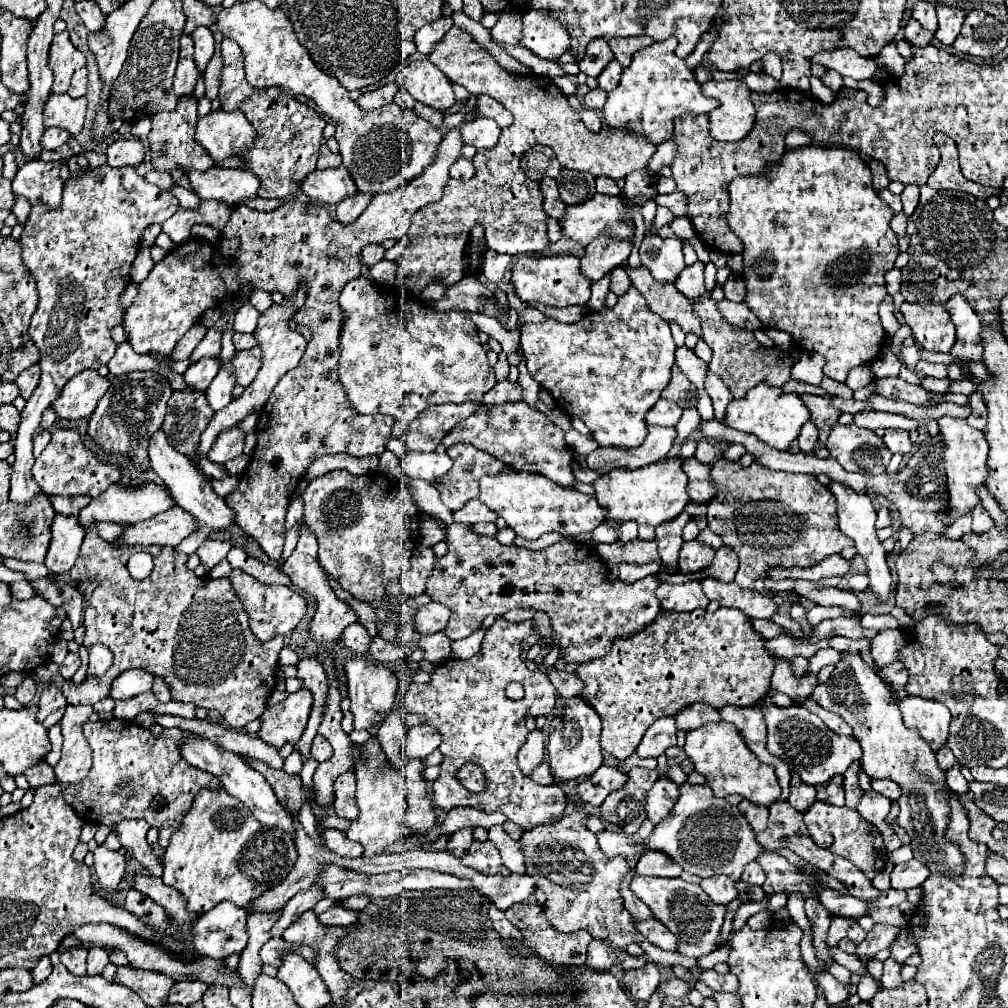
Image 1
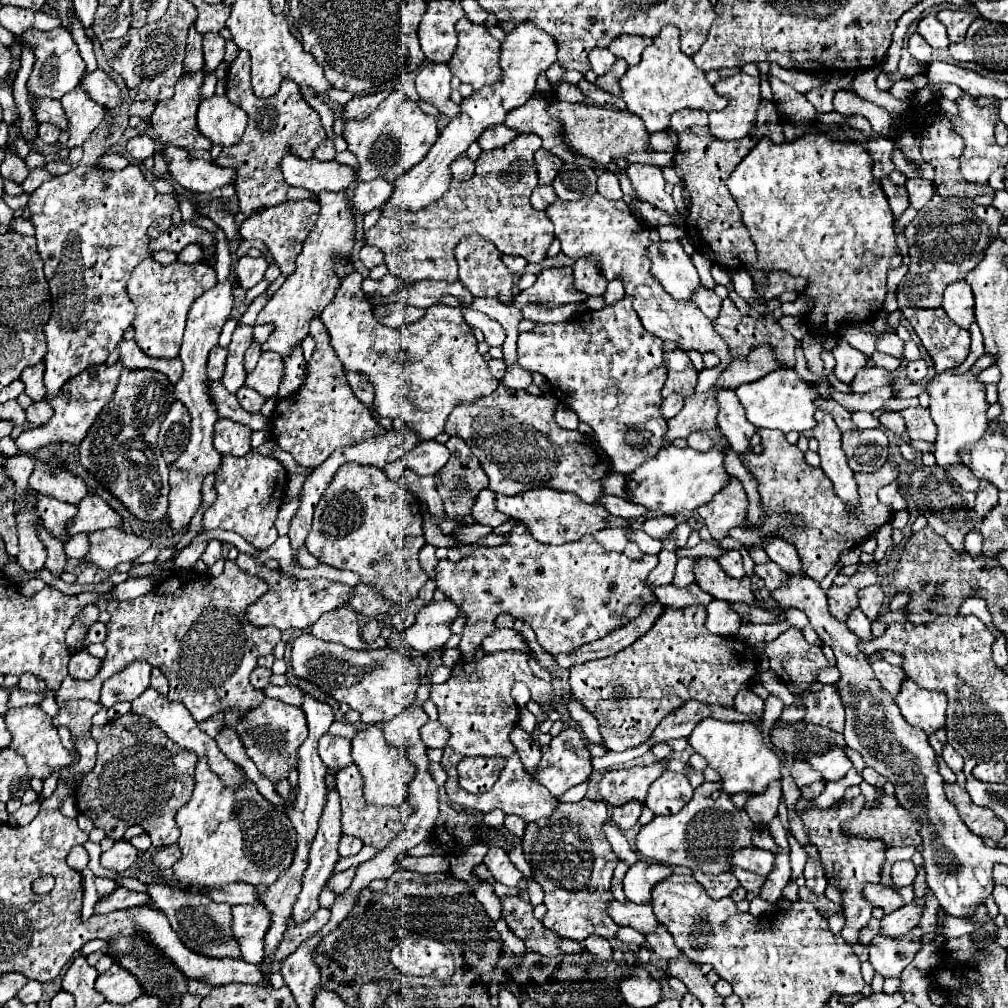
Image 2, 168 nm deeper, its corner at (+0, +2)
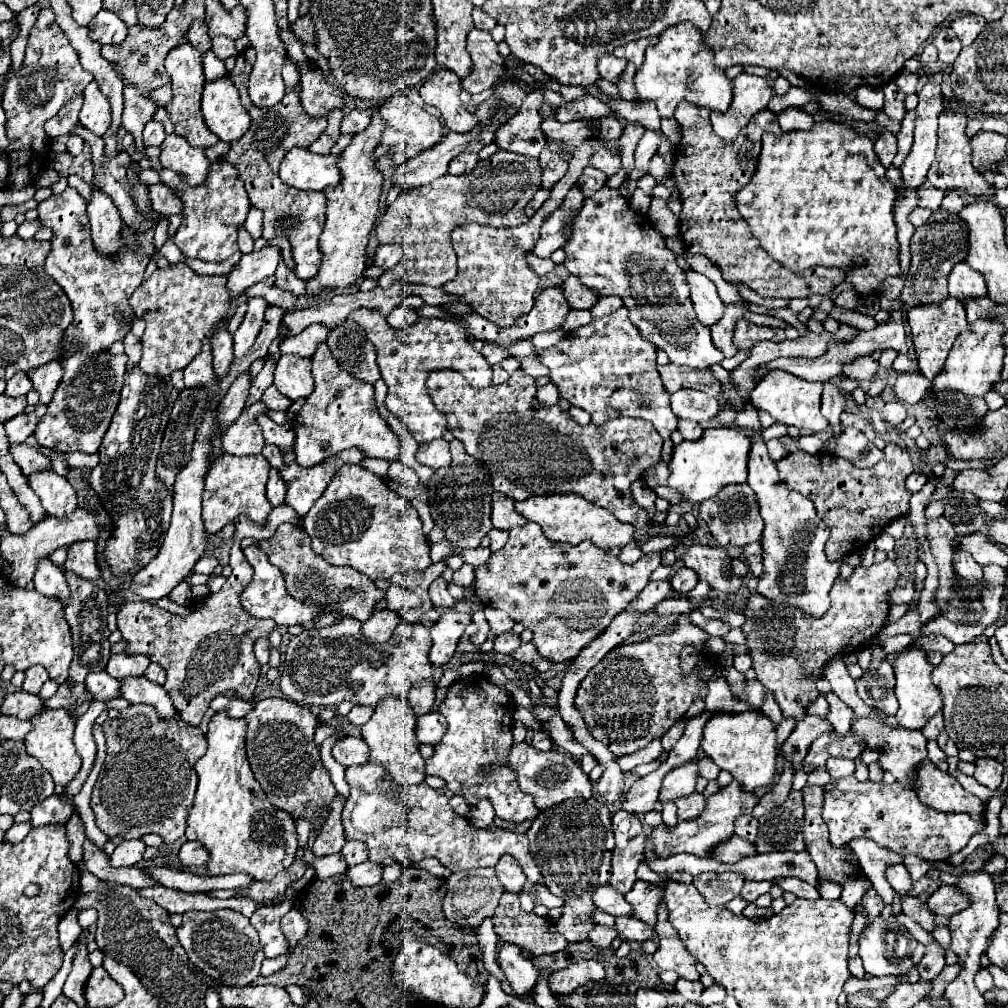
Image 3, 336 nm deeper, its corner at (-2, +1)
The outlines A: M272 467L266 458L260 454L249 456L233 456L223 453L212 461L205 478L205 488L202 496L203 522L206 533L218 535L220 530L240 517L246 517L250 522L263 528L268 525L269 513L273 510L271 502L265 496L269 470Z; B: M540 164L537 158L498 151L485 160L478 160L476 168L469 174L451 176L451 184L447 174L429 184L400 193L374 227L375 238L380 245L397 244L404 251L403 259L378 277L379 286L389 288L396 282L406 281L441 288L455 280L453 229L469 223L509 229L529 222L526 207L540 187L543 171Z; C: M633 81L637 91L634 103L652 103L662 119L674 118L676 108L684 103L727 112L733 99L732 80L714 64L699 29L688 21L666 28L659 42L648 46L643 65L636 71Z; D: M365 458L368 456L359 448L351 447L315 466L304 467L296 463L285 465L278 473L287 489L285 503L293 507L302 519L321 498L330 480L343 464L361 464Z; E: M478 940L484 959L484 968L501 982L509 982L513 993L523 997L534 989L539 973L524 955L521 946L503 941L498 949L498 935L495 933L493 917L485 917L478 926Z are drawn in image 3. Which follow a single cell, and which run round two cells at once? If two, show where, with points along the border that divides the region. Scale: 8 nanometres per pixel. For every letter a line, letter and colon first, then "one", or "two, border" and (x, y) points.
A: one
B: one
C: one
D: one
E: two, border (498, 949), (497, 962), (508, 981)

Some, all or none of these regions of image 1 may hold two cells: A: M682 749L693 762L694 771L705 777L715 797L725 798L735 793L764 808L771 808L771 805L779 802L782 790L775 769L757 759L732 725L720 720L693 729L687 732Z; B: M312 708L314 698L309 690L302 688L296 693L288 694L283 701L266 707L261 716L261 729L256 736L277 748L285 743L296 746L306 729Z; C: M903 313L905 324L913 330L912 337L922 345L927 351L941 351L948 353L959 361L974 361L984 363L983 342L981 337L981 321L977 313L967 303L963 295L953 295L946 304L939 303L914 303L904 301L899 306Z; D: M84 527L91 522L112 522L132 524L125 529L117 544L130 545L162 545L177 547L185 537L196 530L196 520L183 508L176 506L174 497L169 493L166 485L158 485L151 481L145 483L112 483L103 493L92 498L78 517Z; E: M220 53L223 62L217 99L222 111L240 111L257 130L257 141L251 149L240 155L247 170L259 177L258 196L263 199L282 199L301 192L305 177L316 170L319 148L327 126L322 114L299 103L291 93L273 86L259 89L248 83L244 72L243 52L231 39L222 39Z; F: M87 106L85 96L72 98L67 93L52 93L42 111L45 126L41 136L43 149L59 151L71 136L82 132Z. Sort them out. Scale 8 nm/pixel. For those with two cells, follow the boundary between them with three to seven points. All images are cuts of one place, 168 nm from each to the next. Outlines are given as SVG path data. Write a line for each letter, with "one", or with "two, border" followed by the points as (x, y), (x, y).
A: one
B: one
C: two, border (946, 304), (945, 308), (950, 314), (950, 321), (955, 329), (955, 340), (949, 351)
D: two, border (176, 506), (171, 506), (163, 512), (132, 524)
E: one
F: two, border (45, 128), (57, 126), (64, 128), (71, 135)

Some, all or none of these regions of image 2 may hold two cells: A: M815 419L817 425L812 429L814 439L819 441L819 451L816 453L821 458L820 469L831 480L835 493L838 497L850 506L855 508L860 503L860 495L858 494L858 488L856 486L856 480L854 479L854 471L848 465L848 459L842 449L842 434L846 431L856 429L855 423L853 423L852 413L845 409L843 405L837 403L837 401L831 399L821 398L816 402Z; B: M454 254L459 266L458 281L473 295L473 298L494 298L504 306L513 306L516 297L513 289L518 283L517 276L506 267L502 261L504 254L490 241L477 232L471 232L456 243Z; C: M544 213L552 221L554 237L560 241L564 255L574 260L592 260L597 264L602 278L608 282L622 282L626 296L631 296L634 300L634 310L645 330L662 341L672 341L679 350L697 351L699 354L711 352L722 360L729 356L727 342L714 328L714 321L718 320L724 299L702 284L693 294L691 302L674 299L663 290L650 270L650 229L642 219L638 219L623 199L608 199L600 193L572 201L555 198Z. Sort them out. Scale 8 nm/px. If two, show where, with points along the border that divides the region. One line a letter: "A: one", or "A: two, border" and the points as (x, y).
A: two, border (816, 408), (821, 407), (828, 412), (842, 433)
B: one
C: two, border (691, 302), (702, 312), (713, 322)

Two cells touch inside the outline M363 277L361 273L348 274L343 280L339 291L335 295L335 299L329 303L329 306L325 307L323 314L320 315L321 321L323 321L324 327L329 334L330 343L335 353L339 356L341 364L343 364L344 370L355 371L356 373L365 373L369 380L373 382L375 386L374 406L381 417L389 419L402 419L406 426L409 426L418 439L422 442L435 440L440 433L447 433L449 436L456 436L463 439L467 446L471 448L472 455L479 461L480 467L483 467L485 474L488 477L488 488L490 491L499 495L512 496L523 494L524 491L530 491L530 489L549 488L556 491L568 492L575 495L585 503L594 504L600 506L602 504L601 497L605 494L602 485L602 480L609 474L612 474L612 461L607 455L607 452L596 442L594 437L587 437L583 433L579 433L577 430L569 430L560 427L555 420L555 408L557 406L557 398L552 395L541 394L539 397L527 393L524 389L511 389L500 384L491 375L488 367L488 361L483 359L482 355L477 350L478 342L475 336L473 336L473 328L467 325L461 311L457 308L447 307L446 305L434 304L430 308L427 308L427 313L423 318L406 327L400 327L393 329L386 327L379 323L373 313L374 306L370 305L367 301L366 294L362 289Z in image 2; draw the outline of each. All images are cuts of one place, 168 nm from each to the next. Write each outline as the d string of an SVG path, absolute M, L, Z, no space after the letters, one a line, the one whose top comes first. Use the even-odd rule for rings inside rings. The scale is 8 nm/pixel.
M361 273L348 274L343 280L335 299L320 315L329 334L330 343L339 356L344 370L365 373L375 386L374 406L381 417L402 419L422 442L435 440L444 432L449 414L456 405L471 402L478 397L490 395L500 382L491 375L488 361L477 350L478 342L473 328L467 325L461 311L446 305L434 304L427 308L423 318L406 327L393 329L379 323L373 313L374 306L367 301L362 289Z
M499 384L490 395L456 405L449 414L444 433L467 443L487 474L489 490L496 494L512 496L545 487L578 495L583 502L600 506L601 497L605 494L602 480L612 474L612 461L594 437L558 425L554 416L557 402L552 395L541 394L536 397L527 393L527 390L511 389Z

